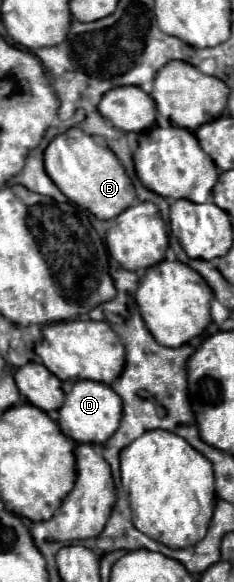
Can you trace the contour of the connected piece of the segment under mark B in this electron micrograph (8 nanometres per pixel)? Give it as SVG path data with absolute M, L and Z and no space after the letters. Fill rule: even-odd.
M69 128L65 134L53 138L45 150L44 168L47 176L71 202L89 210L99 220L111 220L119 216L137 198L131 178L125 174L115 154L111 154L107 146L95 142L95 138L85 134L81 128Z

